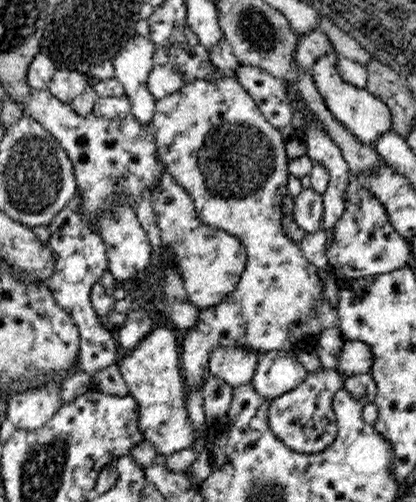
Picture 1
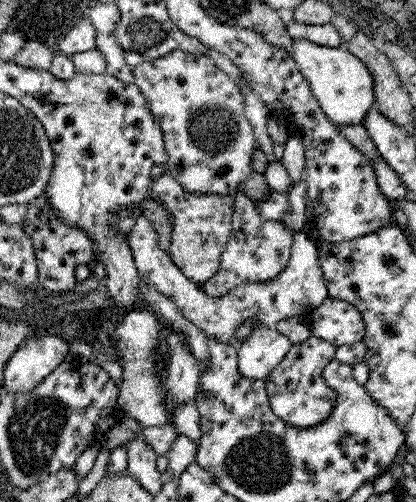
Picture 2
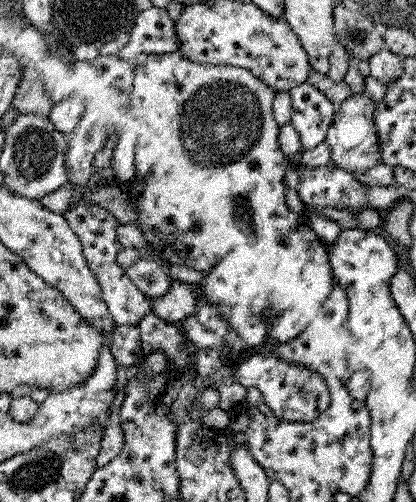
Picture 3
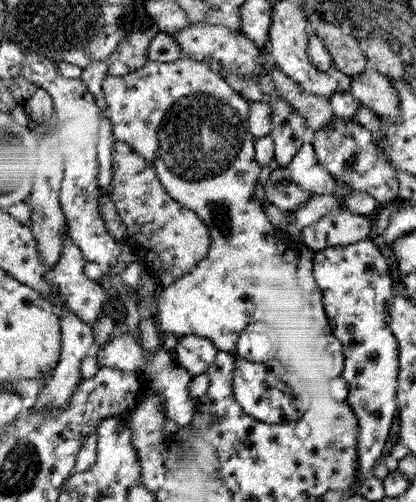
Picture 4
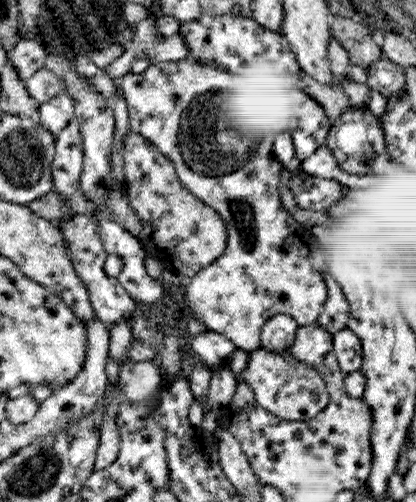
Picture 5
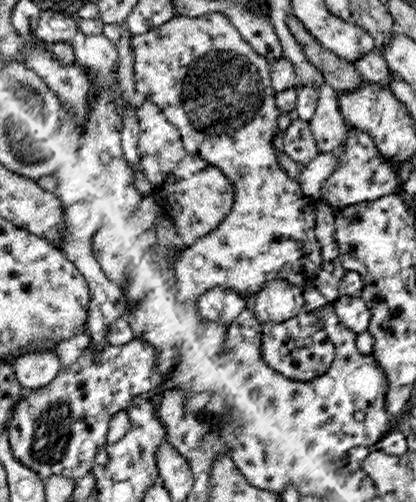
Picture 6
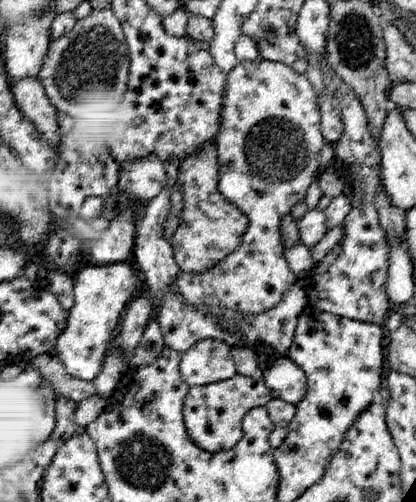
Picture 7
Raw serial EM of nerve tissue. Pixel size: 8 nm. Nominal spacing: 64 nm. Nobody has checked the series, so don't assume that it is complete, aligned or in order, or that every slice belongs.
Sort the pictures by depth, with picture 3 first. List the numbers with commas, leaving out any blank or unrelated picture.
3, 5, 4, 6, 1, 7, 2

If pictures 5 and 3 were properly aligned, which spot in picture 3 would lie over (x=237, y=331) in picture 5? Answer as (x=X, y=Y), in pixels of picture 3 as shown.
(x=244, y=330)

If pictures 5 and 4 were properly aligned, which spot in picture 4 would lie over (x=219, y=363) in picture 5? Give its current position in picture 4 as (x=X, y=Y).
(x=200, y=368)

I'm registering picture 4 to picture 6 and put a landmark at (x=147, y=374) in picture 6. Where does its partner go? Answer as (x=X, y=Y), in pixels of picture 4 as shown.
(x=113, y=405)

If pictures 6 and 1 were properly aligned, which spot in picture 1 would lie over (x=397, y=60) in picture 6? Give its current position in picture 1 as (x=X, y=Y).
(x=413, y=136)

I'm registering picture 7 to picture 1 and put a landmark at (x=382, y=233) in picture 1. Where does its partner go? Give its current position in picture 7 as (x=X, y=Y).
(x=371, y=286)

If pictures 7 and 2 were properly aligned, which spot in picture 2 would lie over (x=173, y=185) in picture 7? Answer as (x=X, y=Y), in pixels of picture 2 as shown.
(x=144, y=212)

